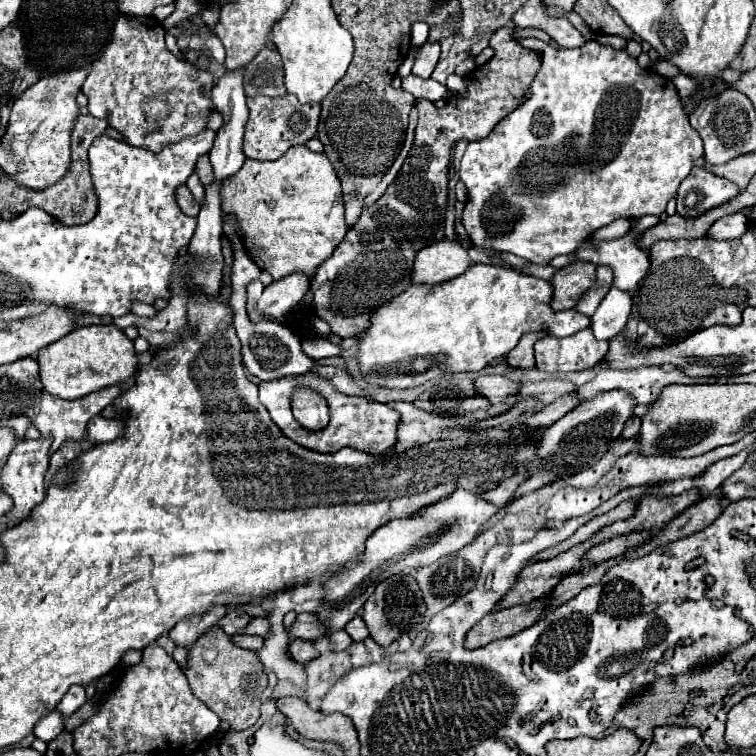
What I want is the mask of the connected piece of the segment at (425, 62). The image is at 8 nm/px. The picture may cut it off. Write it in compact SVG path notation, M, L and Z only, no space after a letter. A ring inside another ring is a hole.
M427 42L427 44L423 44L419 48L419 52L417 52L417 60L415 60L415 66L413 66L413 74L429 78L431 72L435 70L435 66L437 66L439 54L441 54L439 42Z

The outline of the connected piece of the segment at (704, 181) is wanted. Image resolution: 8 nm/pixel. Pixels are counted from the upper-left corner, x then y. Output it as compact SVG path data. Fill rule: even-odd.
M695 166L677 190L677 214L697 218L715 206L733 200L737 194L739 190L733 182L707 172L703 166Z

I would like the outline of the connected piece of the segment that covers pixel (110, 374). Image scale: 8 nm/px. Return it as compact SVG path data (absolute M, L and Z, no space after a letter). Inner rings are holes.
M113 324L81 326L61 340L39 350L39 368L43 388L59 398L83 398L95 390L119 384L137 372L137 356L133 342Z

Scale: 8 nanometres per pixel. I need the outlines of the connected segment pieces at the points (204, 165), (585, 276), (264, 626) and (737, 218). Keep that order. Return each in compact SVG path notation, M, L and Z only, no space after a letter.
M207 154L199 156L199 160L197 160L197 174L199 174L199 180L201 180L203 186L207 186L209 182L213 182L213 170L211 170Z
M573 262L557 270L551 284L555 290L551 308L559 312L575 308L577 300L581 300L581 296L595 286L595 280L589 280L589 262Z
M255 618L255 620L245 628L245 634L265 636L265 632L269 632L269 622L267 622L265 618Z
M737 212L731 216L725 216L723 220L717 220L711 228L709 228L709 238L713 240L737 240L741 238L745 232L749 230L749 220L745 214Z

